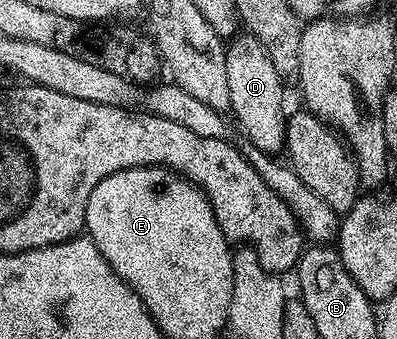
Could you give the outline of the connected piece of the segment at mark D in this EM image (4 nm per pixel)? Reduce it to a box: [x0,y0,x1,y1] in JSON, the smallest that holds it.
[225,34,286,154]

